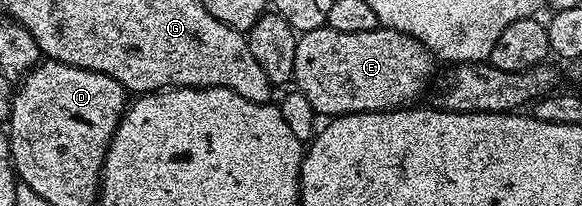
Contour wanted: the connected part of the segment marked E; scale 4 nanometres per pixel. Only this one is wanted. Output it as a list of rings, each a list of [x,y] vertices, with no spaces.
[[[328,24],[315,28],[314,30],[304,31],[297,39],[295,48],[295,64],[293,65],[293,82],[296,89],[312,104],[314,111],[318,115],[336,116],[338,114],[362,114],[363,112],[375,112],[376,110],[399,110],[409,108],[414,105],[413,102],[425,90],[425,85],[429,82],[429,77],[433,74],[433,62],[435,55],[433,51],[426,48],[419,40],[412,38],[410,34],[404,34],[392,28],[378,28],[371,32],[339,32],[332,30]]]

